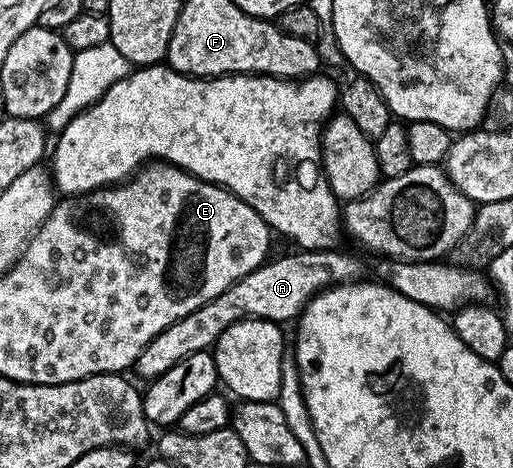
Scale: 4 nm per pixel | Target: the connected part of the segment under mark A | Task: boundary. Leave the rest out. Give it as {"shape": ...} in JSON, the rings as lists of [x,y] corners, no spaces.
{"shape":[[[342,249],[329,250],[300,250],[295,254],[283,254],[280,258],[272,257],[253,272],[241,276],[221,296],[209,300],[201,308],[189,312],[181,320],[169,324],[148,346],[135,361],[134,373],[139,373],[146,380],[159,378],[173,364],[185,360],[193,352],[211,350],[215,341],[233,324],[246,318],[260,318],[270,322],[287,324],[287,321],[298,319],[303,310],[313,300],[315,294],[326,290],[328,286],[340,286],[346,282],[357,282],[364,277],[363,262],[351,254],[342,254]]]}

